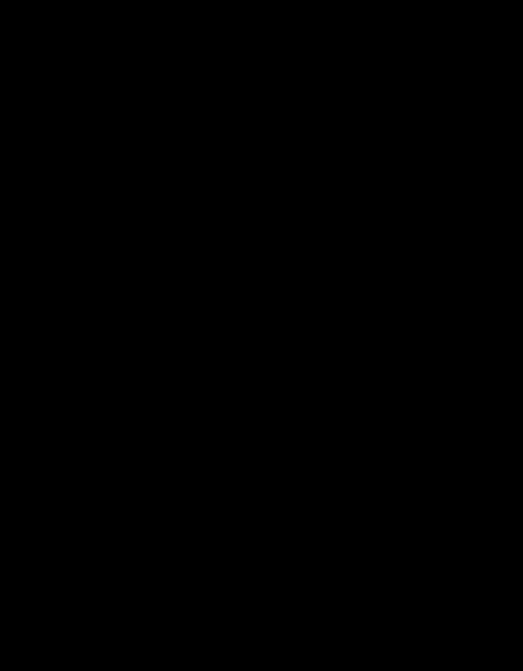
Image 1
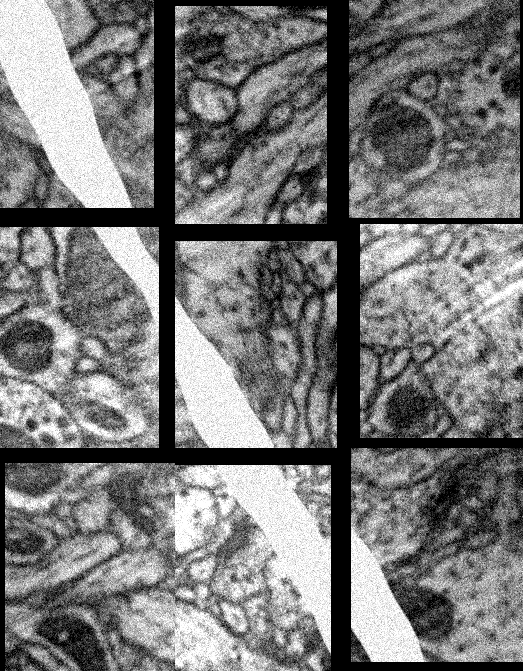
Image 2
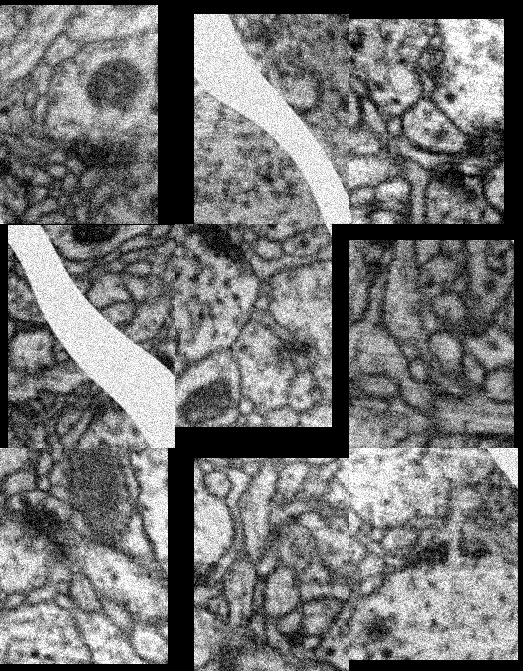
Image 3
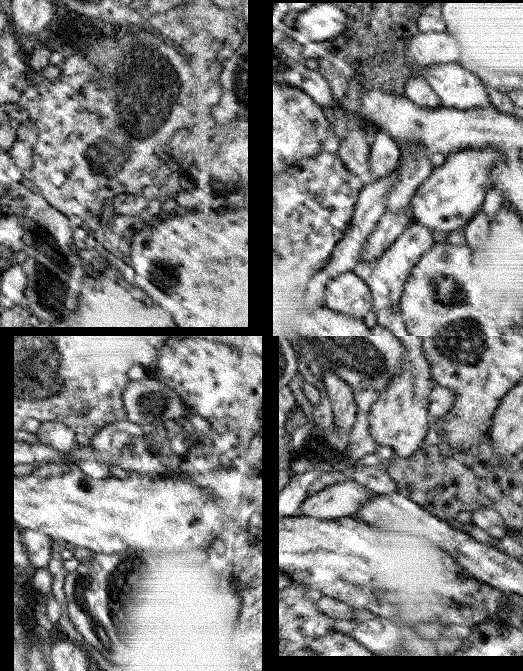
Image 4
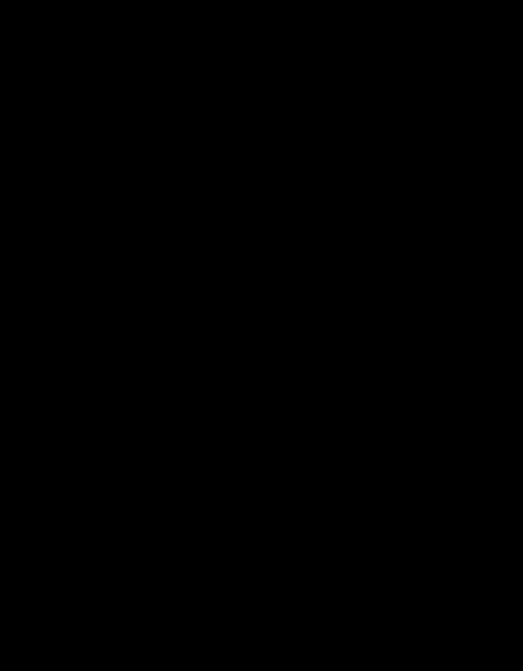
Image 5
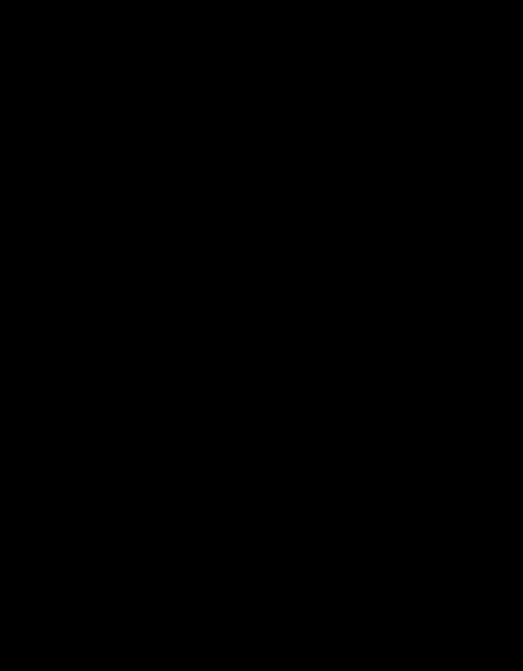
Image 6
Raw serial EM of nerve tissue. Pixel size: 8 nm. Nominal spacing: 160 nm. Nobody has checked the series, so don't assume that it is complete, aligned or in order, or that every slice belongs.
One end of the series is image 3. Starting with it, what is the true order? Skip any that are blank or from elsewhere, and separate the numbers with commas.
3, 2, 4

